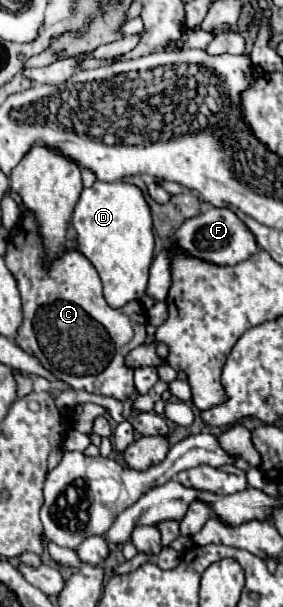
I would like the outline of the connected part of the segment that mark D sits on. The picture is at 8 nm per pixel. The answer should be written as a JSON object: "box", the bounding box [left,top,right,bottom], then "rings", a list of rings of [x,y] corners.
{"box":[72,181,154,309],"rings":[[[96,181],[90,189],[82,191],[80,201],[72,213],[72,227],[76,231],[78,251],[94,265],[94,269],[100,275],[106,303],[112,309],[120,309],[130,301],[138,301],[146,293],[150,265],[152,265],[152,257],[154,257],[152,215],[150,215],[150,207],[148,207],[142,191],[136,185],[124,183],[124,181],[116,181],[116,183]]]}

